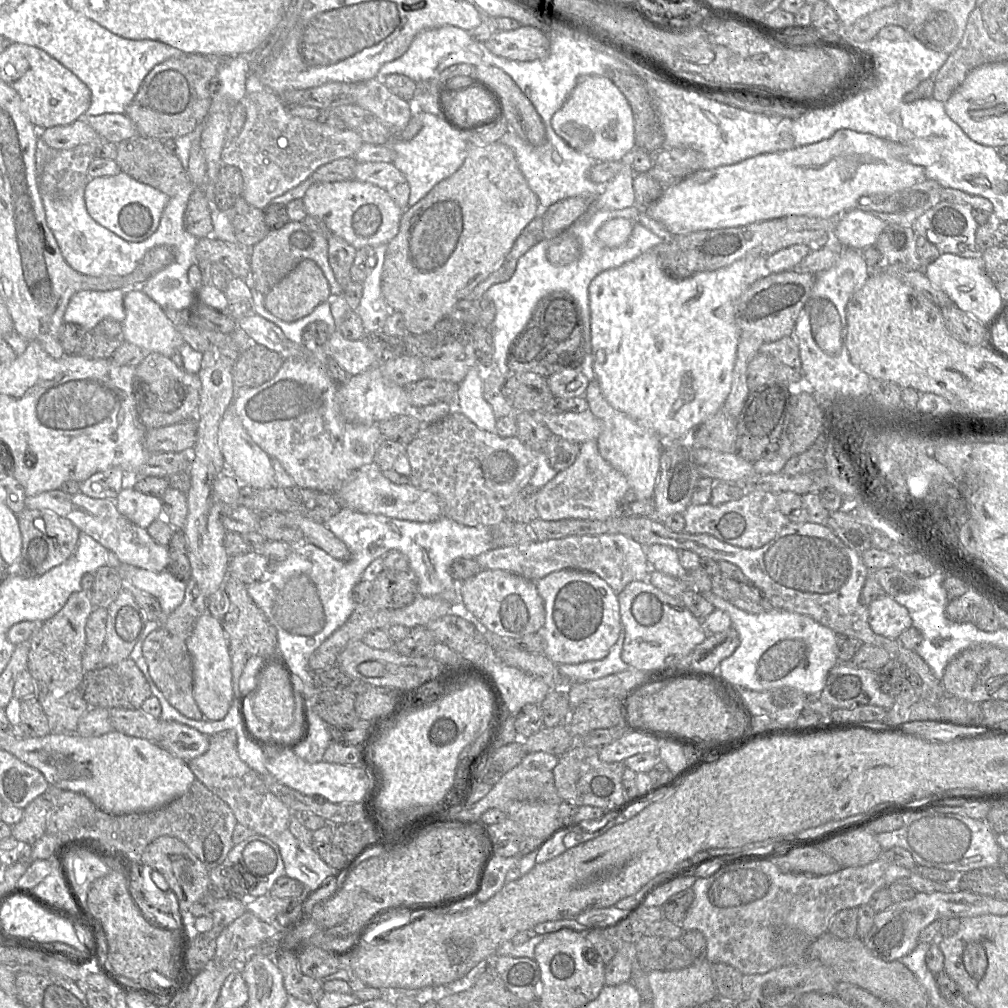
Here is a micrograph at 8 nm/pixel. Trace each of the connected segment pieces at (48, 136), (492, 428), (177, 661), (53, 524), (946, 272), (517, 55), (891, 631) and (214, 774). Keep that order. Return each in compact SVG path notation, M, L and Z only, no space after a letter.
M78 119L68 125L38 129L40 137L52 149L68 150L99 138L97 132L85 121Z
M476 366L471 368L459 383L456 408L479 429L496 433L496 420L489 403L483 397L484 371Z
M160 624L160 627L146 638L143 656L153 681L176 710L193 720L207 719L194 699L192 660L184 639L173 635Z
M26 508L17 517L22 536L22 549L19 559L11 567L12 573L24 578L39 577L63 564L74 554L81 532L69 519L51 511Z
M941 254L934 262L924 267L923 272L935 289L944 292L955 306L985 326L999 315L1005 304L998 289L986 274L982 258Z
M531 26L497 31L484 43L493 54L518 61L542 59L550 52L548 35Z
M888 595L878 598L868 605L868 623L874 633L889 639L898 639L902 632L912 626L908 610Z
M230 730L221 731L209 736L209 741L209 749L203 755L188 762L195 777L211 792L227 803L239 824L250 828L255 834L274 839L277 835L286 830L288 828L291 810L268 790L262 777L239 758L236 734Z

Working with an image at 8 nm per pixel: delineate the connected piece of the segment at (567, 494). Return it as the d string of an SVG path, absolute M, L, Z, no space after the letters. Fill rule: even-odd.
M595 440L580 445L575 462L560 471L539 489L536 500L538 518L544 521L562 519L606 520L620 514L620 505L630 490L624 475L611 466L599 453Z

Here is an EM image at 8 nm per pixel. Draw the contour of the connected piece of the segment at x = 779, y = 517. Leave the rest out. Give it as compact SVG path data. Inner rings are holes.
M765 491L746 492L740 499L713 506L690 504L683 512L684 532L688 534L708 534L722 542L746 548L761 548L770 542L789 520L780 511L777 493Z

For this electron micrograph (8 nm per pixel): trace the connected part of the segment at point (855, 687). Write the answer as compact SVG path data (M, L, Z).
M838 663L828 673L820 699L832 708L874 705L888 710L895 698L880 690L874 671Z

